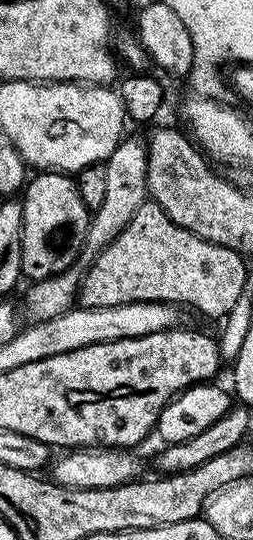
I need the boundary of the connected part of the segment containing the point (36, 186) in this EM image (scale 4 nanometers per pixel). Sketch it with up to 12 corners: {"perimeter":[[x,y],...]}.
{"perimeter":[[39,171],[21,193],[20,267],[44,281],[87,245],[74,176]]}

